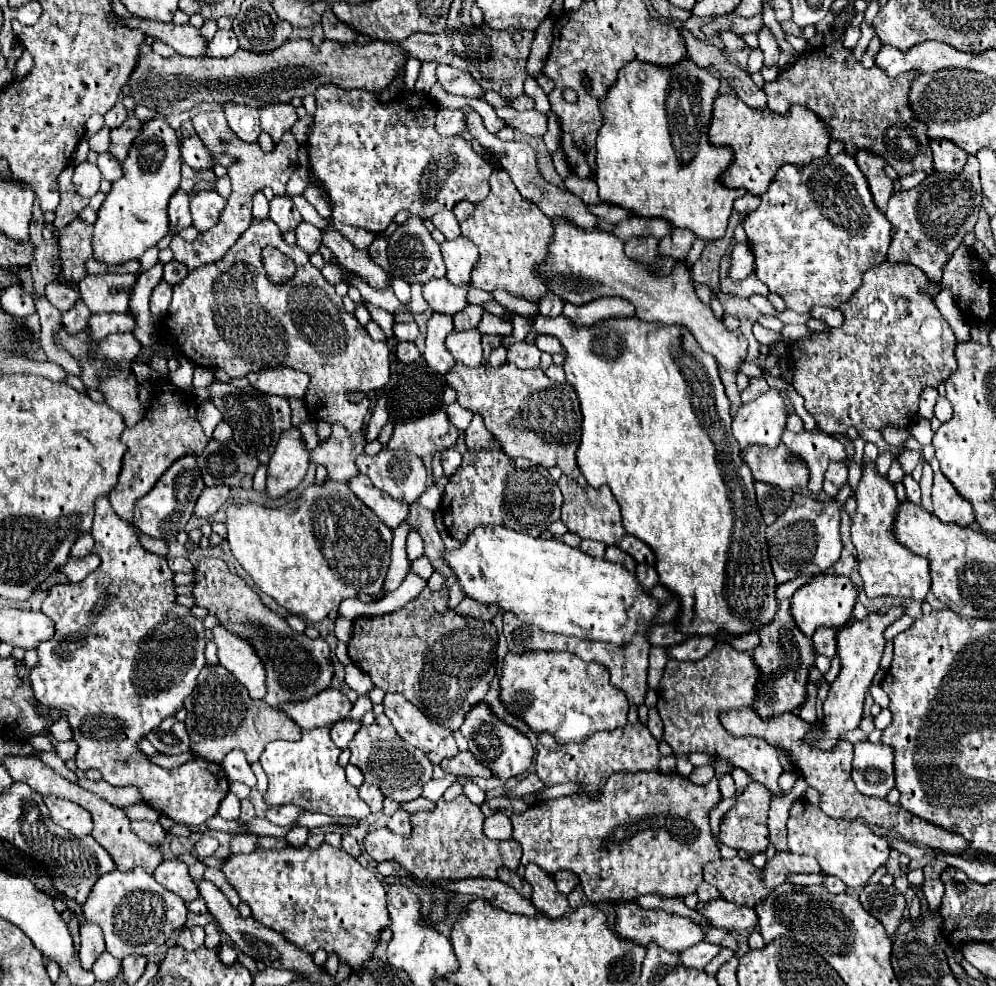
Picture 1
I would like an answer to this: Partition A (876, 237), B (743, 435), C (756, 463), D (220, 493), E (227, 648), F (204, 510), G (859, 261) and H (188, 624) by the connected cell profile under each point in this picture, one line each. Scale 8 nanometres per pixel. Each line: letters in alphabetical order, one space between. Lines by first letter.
A G
B
C
D F
E
H

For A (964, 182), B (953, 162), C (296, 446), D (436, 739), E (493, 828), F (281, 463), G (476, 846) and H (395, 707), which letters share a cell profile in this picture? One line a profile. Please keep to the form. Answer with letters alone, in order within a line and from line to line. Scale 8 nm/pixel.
A
B
C F
D H
E
G

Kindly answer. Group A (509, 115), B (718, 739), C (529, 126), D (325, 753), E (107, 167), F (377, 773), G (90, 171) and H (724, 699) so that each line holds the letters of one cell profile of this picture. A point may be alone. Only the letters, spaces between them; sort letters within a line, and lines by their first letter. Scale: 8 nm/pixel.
A C
B H
D
E
F
G

